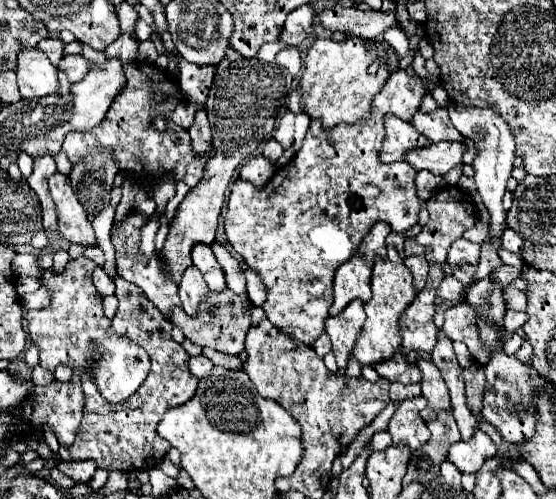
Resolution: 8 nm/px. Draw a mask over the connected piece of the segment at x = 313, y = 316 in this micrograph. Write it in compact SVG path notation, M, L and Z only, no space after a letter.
M399 70L397 74L389 76L385 86L381 88L381 94L373 98L371 114L365 122L335 126L333 130L329 130L329 134L325 134L325 130L317 126L317 122L311 122L301 150L291 158L287 166L279 168L263 188L249 186L247 182L241 182L241 178L233 182L225 214L227 242L243 258L243 262L247 262L261 276L267 288L263 310L273 326L277 326L281 334L289 336L295 346L313 346L315 340L323 334L329 306L333 304L333 274L355 254L359 242L369 234L371 226L383 220L389 222L391 230L405 232L417 222L421 208L413 184L415 170L407 162L383 164L379 160L379 150L385 138L385 114L395 114L403 120L411 120L419 110L425 94L427 88L423 86L421 78Z

